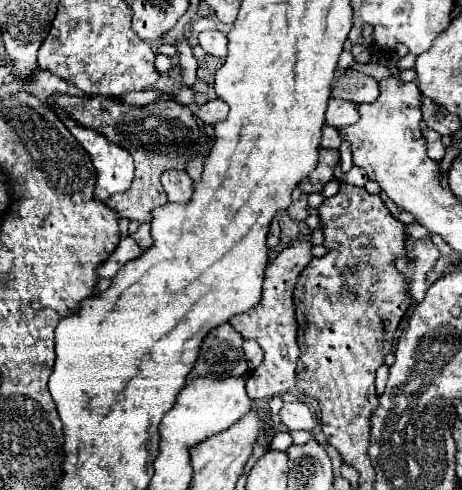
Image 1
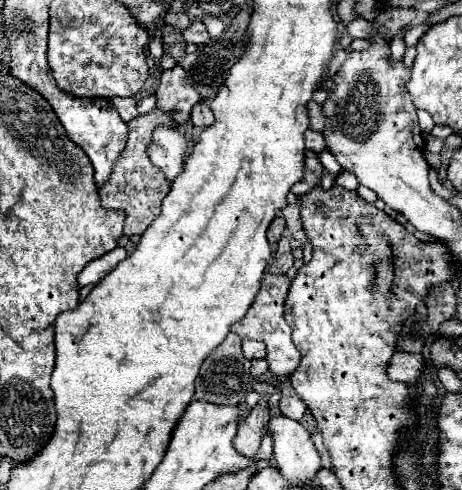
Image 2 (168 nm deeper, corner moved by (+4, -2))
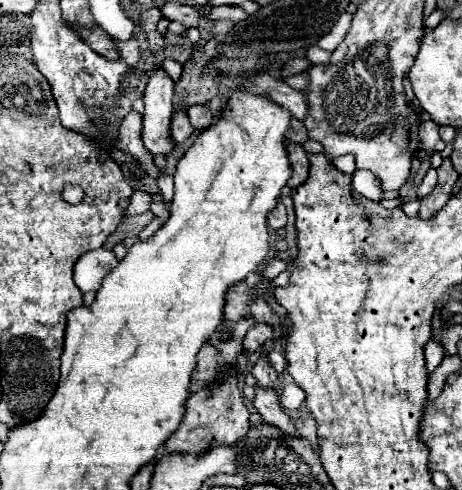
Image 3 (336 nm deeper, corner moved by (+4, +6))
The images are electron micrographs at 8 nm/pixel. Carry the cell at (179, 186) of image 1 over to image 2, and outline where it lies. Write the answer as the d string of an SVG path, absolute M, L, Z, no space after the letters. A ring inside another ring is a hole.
M160 126L156 128L152 136L152 146L148 150L150 162L166 176L168 182L172 182L184 170L186 148L186 138L180 130Z

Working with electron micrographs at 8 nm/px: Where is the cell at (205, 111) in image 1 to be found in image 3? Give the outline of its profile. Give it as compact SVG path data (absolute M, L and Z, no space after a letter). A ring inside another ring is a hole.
M190 106L188 108L188 120L196 130L204 130L212 124L212 114L206 106Z

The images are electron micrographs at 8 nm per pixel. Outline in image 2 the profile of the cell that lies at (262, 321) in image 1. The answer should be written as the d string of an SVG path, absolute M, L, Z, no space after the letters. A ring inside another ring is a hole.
M264 272L264 280L262 280L262 288L256 296L256 302L250 306L250 310L246 312L246 316L232 324L232 332L238 334L240 338L250 338L250 340L260 340L266 344L266 362L268 362L268 370L276 380L286 380L296 366L300 366L300 352L294 346L292 338L290 338L290 326L284 320L284 300L286 300L286 286L290 286L290 278L286 274L272 274L272 272Z

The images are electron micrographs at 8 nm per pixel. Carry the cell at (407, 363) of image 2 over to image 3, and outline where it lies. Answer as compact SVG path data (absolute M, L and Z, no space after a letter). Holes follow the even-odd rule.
M430 338L426 344L426 368L428 368L428 372L432 372L442 362L442 358L444 358L442 344L438 340Z

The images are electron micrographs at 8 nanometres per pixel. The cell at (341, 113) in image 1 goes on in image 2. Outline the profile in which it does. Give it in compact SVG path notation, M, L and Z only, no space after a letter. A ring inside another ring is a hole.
M312 100L308 106L310 106L310 108L308 108L308 112L310 112L310 128L312 128L312 130L324 130L324 126L326 126L326 116L324 116L322 104L318 104L318 102Z

